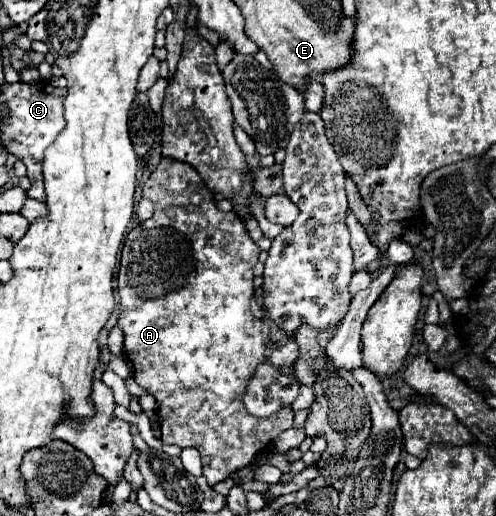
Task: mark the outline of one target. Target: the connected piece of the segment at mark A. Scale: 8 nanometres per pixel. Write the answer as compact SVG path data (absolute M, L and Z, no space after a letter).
M163 157L157 169L141 185L141 197L153 201L155 213L127 233L117 277L117 327L121 327L125 335L125 355L135 367L135 381L157 399L161 441L165 445L195 447L201 453L203 475L213 487L227 475L253 463L255 453L267 449L279 433L293 427L291 407L277 411L277 415L271 415L269 419L257 419L245 411L241 395L245 393L255 365L265 359L285 371L285 375L293 375L291 365L297 359L297 343L293 337L287 339L273 323L251 315L249 303L255 295L253 267L257 265L261 249L249 239L245 223L241 223L233 211L223 213L215 207L211 191L189 163Z

